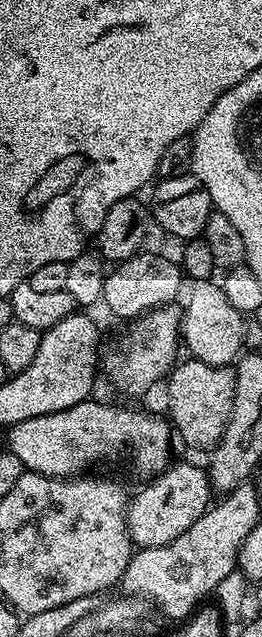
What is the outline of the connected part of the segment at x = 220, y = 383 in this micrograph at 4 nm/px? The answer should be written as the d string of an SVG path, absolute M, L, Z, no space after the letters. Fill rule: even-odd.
M188 356L177 361L172 373L166 379L168 386L167 417L170 425L180 438L192 450L211 452L222 440L226 424L234 408L236 391L236 372L231 365L215 366L203 363L202 360Z

